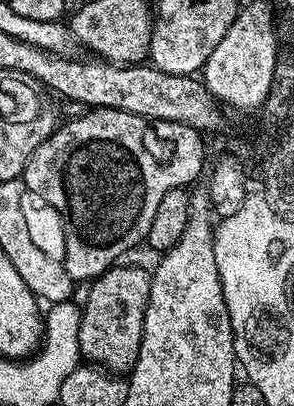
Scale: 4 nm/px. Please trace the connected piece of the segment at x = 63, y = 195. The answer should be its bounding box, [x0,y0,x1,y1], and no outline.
[21,107,206,283]

